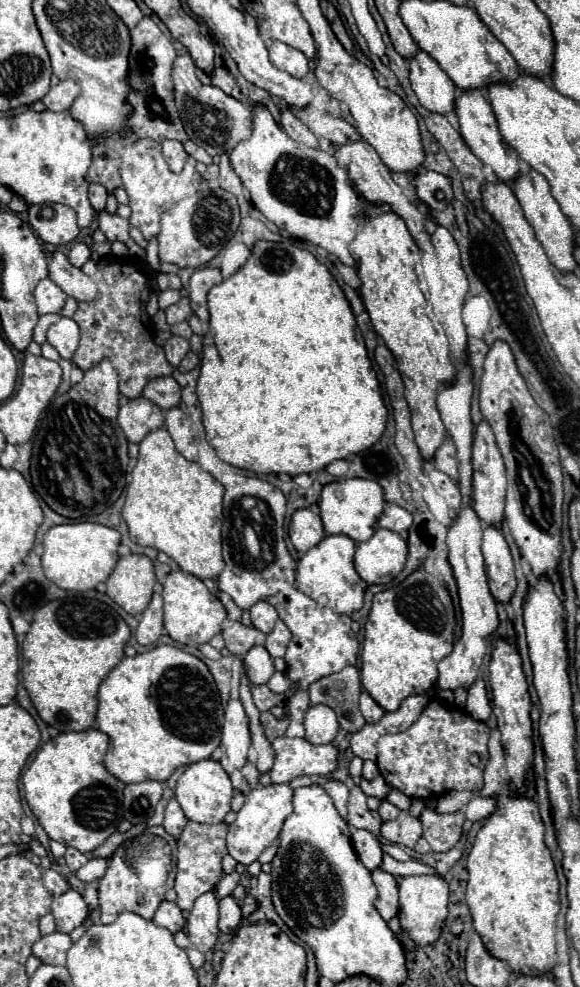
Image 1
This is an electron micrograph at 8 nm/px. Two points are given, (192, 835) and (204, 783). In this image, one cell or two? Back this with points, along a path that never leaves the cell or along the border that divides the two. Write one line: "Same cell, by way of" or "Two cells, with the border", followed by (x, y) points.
Two cells, with the border (190, 820), (196, 821), (197, 823), (206, 824), (215, 824), (223, 822)

